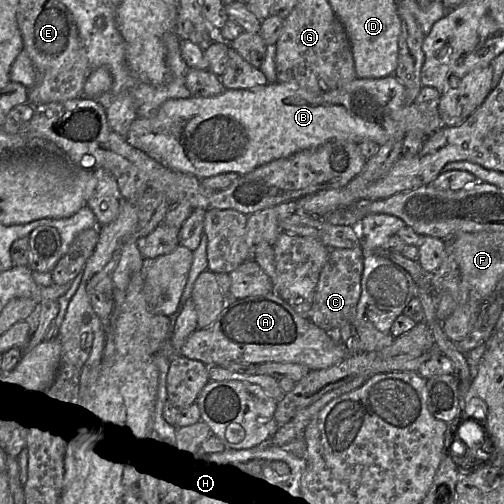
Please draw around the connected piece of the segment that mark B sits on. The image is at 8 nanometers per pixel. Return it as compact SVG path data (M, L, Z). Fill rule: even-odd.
M395 74L382 78L355 78L329 92L316 93L290 83L267 83L252 89L225 89L212 97L191 96L169 99L150 115L137 116L125 136L127 143L162 165L199 179L235 172L239 175L273 160L290 157L330 140L354 143L373 141L379 146L392 138L402 139L411 130L420 130L425 138L443 127L437 101L407 103L405 88Z

